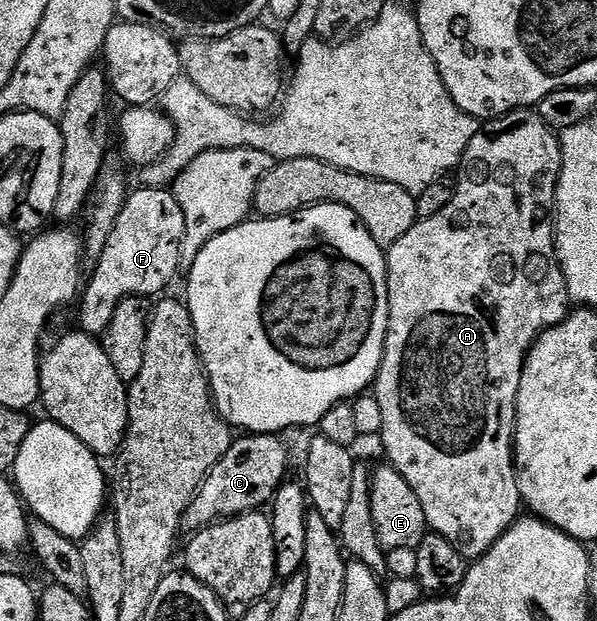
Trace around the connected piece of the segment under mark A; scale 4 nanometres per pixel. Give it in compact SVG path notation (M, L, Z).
M519 110L510 112L507 116L500 116L496 120L483 123L478 129L476 138L472 138L472 142L468 142L468 150L464 150L462 162L456 169L456 187L452 202L448 202L448 206L444 206L444 210L440 210L440 214L436 214L427 220L419 220L417 224L412 226L412 230L408 230L408 234L404 234L404 238L400 238L400 242L396 242L386 252L386 277L388 278L388 310L390 317L388 318L388 334L384 342L384 358L382 365L378 371L378 378L372 385L373 395L377 396L380 402L380 411L384 414L384 426L380 433L380 441L386 447L386 456L389 463L401 474L408 486L412 486L412 490L416 490L416 498L420 498L420 506L424 506L424 518L426 519L427 529L435 536L443 536L448 538L448 542L452 542L452 546L456 546L456 550L460 550L460 554L466 557L467 561L473 562L479 556L485 556L486 551L491 548L499 538L504 535L509 528L514 527L514 521L519 519L520 513L523 511L522 495L518 489L518 470L514 466L514 423L518 415L516 414L516 406L518 405L518 391L520 390L520 378L522 371L526 365L526 353L529 352L538 340L538 335L541 332L547 332L552 326L556 326L561 320L566 319L572 311L572 301L568 290L566 289L566 279L562 273L562 267L559 266L554 255L556 249L554 247L554 222L552 219L552 209L554 206L554 192L558 188L558 175L562 169L562 146L559 137L554 129L541 120L537 111L534 110Z

